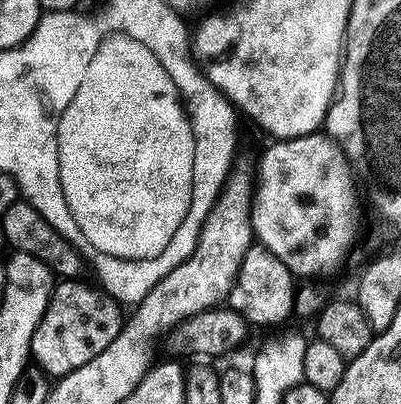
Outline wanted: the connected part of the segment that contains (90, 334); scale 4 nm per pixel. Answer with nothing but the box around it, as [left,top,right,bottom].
[29,279,123,379]

